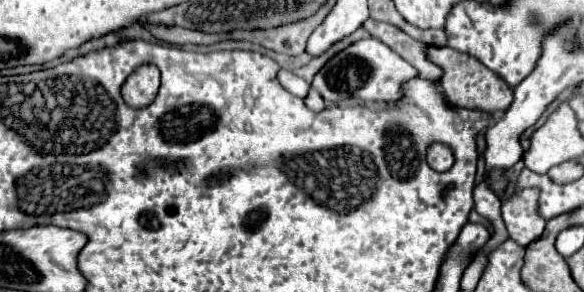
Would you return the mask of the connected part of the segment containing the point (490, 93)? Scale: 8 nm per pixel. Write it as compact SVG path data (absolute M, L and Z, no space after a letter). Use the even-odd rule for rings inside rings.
M427 47L425 57L443 69L439 83L443 87L449 105L463 107L463 109L479 109L489 115L503 113L511 105L513 89L505 81L501 81L491 69L485 69L485 65L481 65L481 61L477 61L475 57L455 51L451 47Z

